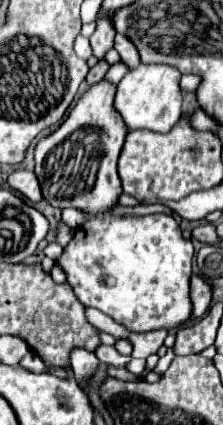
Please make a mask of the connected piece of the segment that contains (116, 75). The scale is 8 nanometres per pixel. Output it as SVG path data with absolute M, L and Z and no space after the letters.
M117 61L115 65L111 65L111 67L109 67L109 71L107 71L107 75L105 75L105 77L107 77L111 83L115 83L115 85L117 85L117 83L125 77L125 73L127 73L127 71L129 71L129 67L127 67L123 61Z

